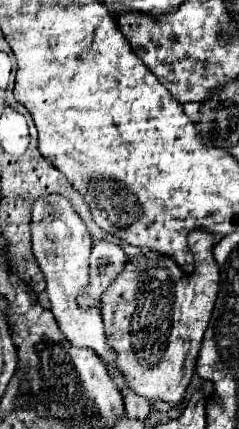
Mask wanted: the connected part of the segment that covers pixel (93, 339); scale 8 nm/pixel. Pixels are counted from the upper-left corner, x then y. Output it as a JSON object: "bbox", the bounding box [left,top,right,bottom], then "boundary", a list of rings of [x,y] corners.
{"bbox":[32,194,114,366],"boundary":[[[52,194],[32,204],[32,246],[34,246],[34,256],[38,260],[38,266],[46,278],[50,312],[54,314],[60,332],[74,346],[92,348],[110,366],[114,362],[114,354],[106,344],[104,322],[102,322],[100,310],[80,308],[76,302],[76,296],[88,284],[88,258],[92,250],[92,238],[86,224],[78,216],[78,212],[72,208],[68,198]]]}

